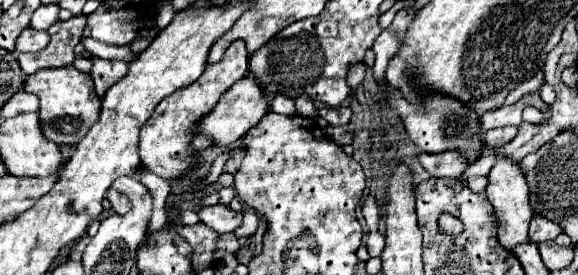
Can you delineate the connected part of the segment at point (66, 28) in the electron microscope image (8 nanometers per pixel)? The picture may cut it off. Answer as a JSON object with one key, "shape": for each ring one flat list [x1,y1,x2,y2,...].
{"shape":[[71,17,69,21,57,21,51,29,51,43,39,51,39,53,23,53,17,57,19,67,23,73,31,75,39,69,49,69,49,67,71,67,75,61,75,45,83,37,83,27,85,27,85,17]]}

